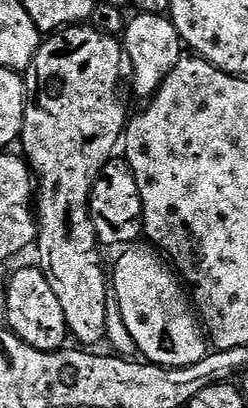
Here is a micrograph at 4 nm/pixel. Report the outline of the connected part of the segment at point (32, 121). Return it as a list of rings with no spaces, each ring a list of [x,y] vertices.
[[[89,23],[81,25],[67,25],[65,29],[60,29],[56,33],[49,34],[38,46],[36,55],[32,63],[24,70],[24,80],[26,83],[26,110],[24,111],[24,123],[22,124],[22,136],[20,138],[21,156],[26,158],[26,164],[30,166],[31,173],[36,178],[36,220],[38,222],[38,239],[36,250],[38,249],[38,261],[42,273],[48,279],[56,299],[60,303],[60,308],[64,311],[66,327],[71,338],[74,337],[79,346],[94,347],[90,345],[103,344],[105,338],[105,291],[108,288],[108,269],[102,266],[103,250],[98,244],[96,227],[92,227],[92,215],[90,214],[90,196],[95,179],[100,175],[100,171],[115,156],[114,148],[119,148],[124,137],[124,130],[128,120],[128,112],[122,106],[122,101],[118,98],[118,84],[124,77],[124,45],[115,34],[102,33]]]

